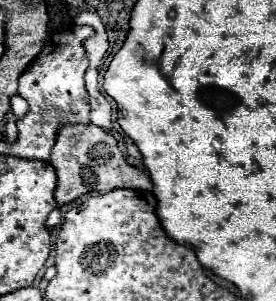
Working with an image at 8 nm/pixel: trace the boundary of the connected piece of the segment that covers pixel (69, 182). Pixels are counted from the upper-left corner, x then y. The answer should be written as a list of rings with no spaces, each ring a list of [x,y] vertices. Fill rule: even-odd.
[[[64,124],[56,134],[56,144],[52,146],[50,164],[58,174],[56,202],[58,206],[70,204],[82,194],[90,192],[108,192],[116,188],[132,190],[152,190],[152,180],[146,172],[130,166],[120,154],[118,142],[114,136],[94,124]]]

